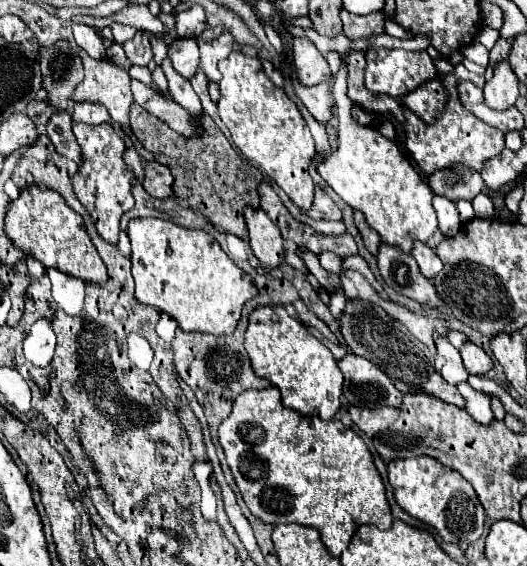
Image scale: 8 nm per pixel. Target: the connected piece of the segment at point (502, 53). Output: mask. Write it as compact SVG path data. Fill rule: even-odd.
M501 37L501 39L493 45L493 49L489 51L489 59L491 59L493 63L499 63L501 59L507 59L509 51L511 51L511 41L507 41L507 39Z

